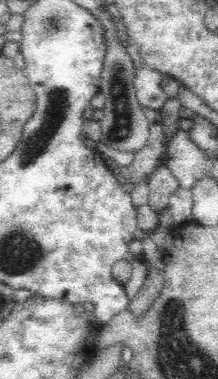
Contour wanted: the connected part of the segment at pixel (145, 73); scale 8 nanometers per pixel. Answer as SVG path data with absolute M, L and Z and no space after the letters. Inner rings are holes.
M141 59L141 69L137 71L134 86L141 107L158 110L164 106L168 97L162 87L162 73L151 69Z

